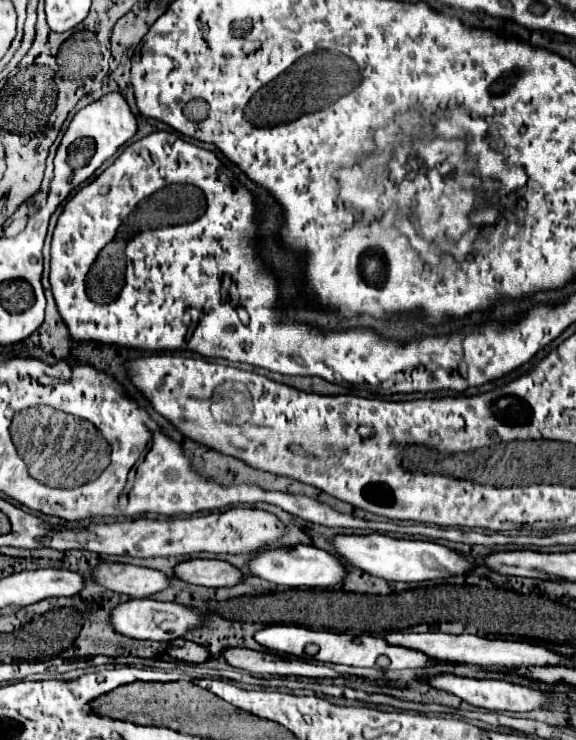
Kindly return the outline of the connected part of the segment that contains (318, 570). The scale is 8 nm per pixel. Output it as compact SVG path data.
M310 546L264 550L264 552L256 554L256 558L250 562L248 570L254 576L260 576L264 580L270 580L270 582L280 584L280 586L290 586L290 588L298 588L298 586L326 588L326 586L334 586L334 584L344 582L344 578L348 574L344 562L336 554L320 550L320 548L310 548Z

